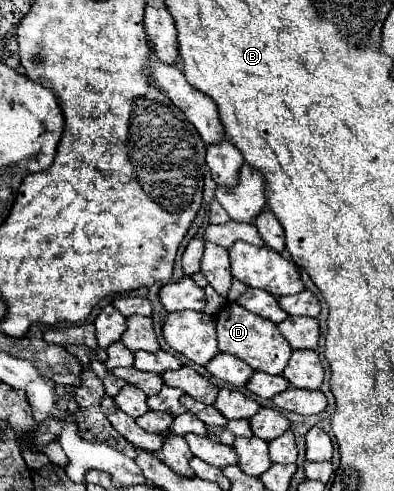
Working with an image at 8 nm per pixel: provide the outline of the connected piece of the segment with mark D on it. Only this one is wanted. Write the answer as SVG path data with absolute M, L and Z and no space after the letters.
M228 303L218 315L216 315L216 331L218 331L218 349L222 353L230 353L242 361L246 361L254 371L264 371L270 375L282 375L290 355L292 347L286 343L278 327L244 307L236 303Z

